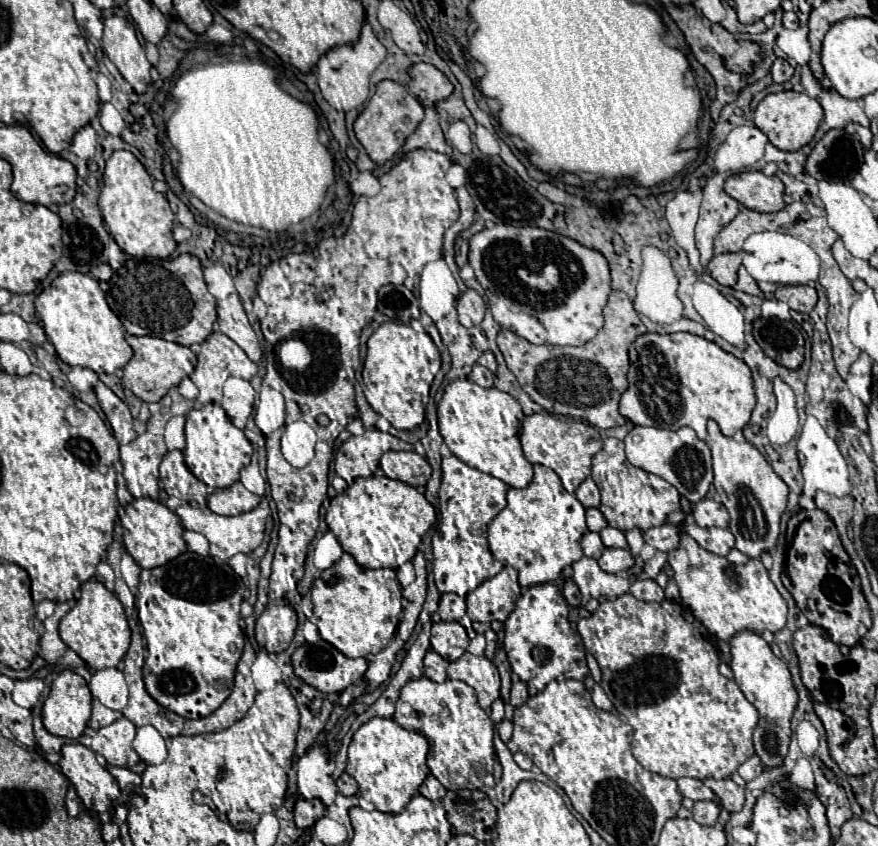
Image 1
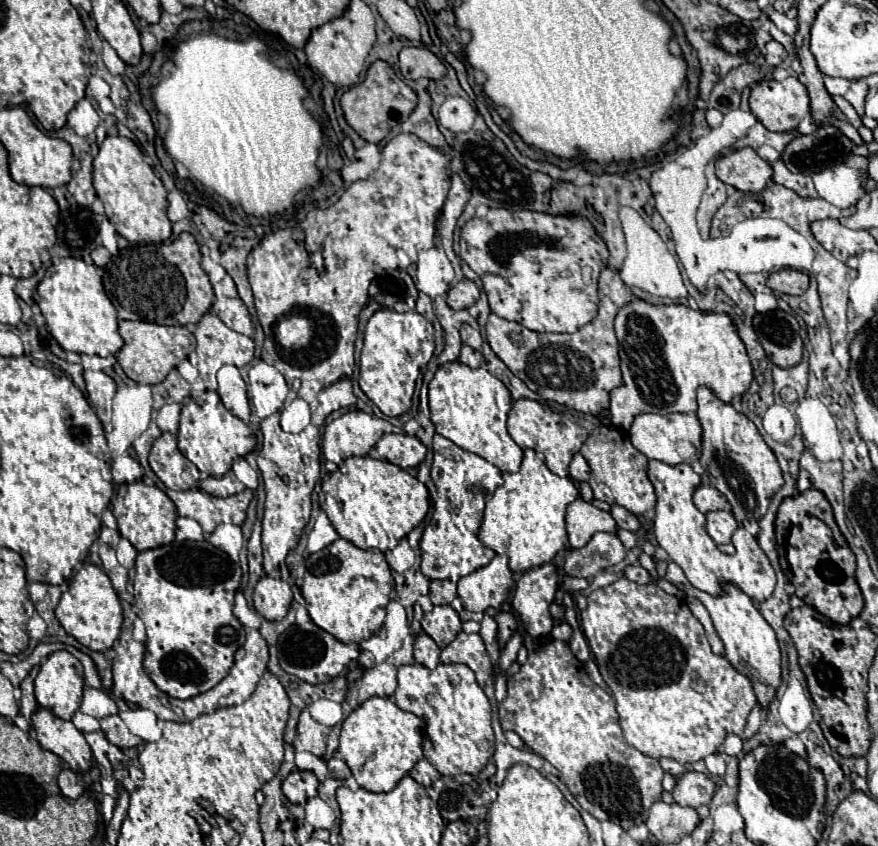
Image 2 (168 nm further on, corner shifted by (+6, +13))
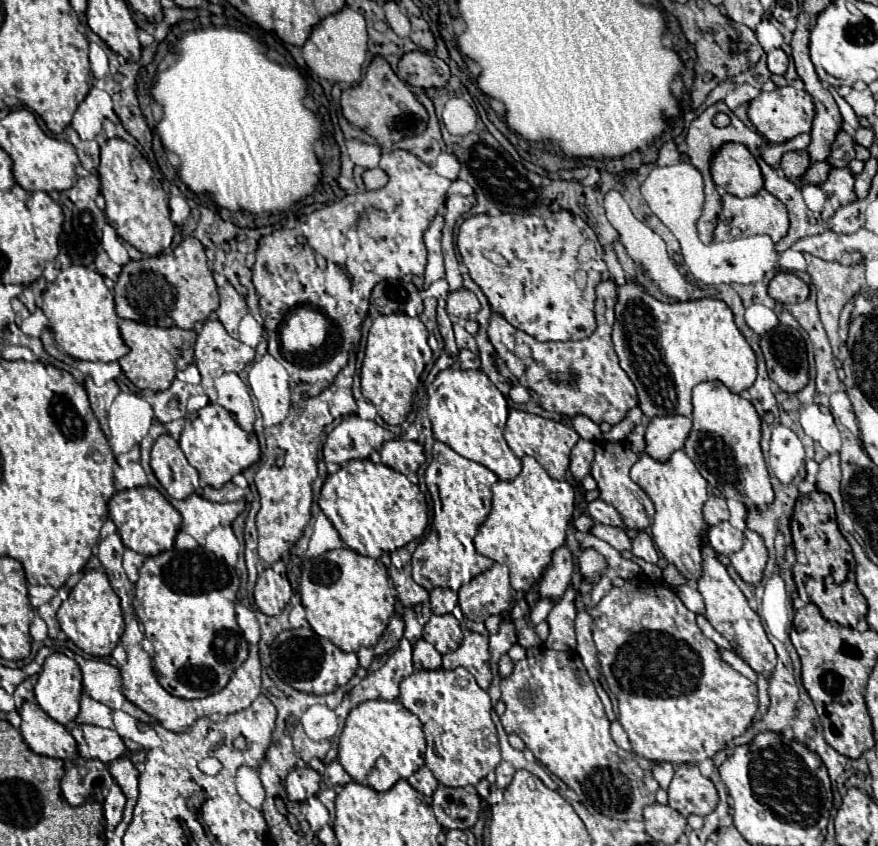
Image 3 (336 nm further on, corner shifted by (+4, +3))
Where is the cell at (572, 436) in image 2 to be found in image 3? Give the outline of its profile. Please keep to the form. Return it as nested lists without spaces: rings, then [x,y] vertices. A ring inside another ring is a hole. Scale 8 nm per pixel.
[[[509,410],[509,420],[505,426],[505,440],[517,458],[533,456],[549,472],[551,478],[561,480],[569,468],[569,454],[571,454],[573,444],[579,440],[579,434],[561,422],[553,422],[553,420],[541,418],[537,414],[521,412],[521,410]]]

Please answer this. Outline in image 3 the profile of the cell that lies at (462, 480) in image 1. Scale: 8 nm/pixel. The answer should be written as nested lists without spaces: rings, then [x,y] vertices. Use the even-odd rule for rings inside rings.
[[[435,440],[433,460],[425,470],[425,482],[429,490],[437,488],[439,508],[433,514],[429,534],[413,552],[413,580],[419,586],[425,590],[453,588],[457,592],[471,578],[493,566],[493,560],[481,556],[475,550],[473,538],[491,512],[491,486],[497,480],[499,478],[483,464],[467,460],[447,444]]]

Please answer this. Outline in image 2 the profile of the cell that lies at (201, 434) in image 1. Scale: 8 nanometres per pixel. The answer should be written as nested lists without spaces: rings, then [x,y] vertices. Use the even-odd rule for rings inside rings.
[[[203,392],[197,398],[189,398],[181,410],[179,422],[179,450],[185,454],[203,476],[221,478],[227,470],[231,470],[233,462],[255,448],[253,430],[241,420],[235,418],[221,402],[217,392]]]

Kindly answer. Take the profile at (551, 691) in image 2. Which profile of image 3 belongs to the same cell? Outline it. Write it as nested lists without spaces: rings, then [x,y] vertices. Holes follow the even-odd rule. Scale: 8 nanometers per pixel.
[[[543,650],[541,656],[515,662],[511,676],[501,680],[501,700],[505,702],[501,716],[505,732],[515,732],[585,806],[619,820],[643,820],[641,812],[645,804],[655,802],[659,784],[613,742],[601,698],[579,654]]]

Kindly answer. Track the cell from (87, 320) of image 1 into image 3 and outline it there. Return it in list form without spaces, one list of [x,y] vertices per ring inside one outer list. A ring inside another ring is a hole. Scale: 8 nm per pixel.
[[[69,266],[45,288],[41,310],[51,322],[53,338],[69,356],[91,362],[113,362],[129,352],[119,334],[119,316],[115,312],[113,292],[105,286],[103,276],[85,266]]]

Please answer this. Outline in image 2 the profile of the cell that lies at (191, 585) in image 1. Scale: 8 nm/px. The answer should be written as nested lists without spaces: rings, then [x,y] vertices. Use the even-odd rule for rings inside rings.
[[[171,542],[153,550],[137,554],[135,578],[133,578],[133,604],[137,616],[147,626],[145,642],[145,672],[153,684],[171,698],[187,700],[217,686],[233,666],[235,652],[245,642],[245,628],[233,614],[233,596],[241,584],[241,566],[235,564],[223,550],[211,546],[211,542]]]

